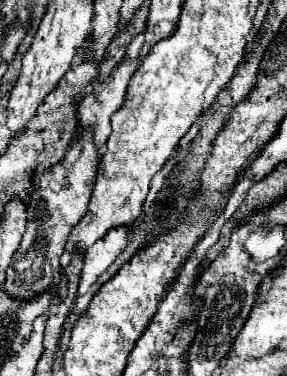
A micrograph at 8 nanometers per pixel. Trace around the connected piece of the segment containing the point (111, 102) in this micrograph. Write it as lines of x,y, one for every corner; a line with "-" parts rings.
144,33
142,35
136,35
136,39
128,45
126,49
126,55
122,57
122,61
112,69
110,77
98,85
98,89
90,95
86,95
86,99
82,99
82,103
78,105
78,121
82,127
92,127
94,129
94,141
96,141
96,147
98,151
102,153
104,147
106,147
106,139
110,135
110,117
114,111
118,111
118,107
122,107
124,103
124,95
126,95
126,87
128,87
128,81
130,81
130,75
134,75
134,71
138,69
138,63
140,63
140,49
144,45

